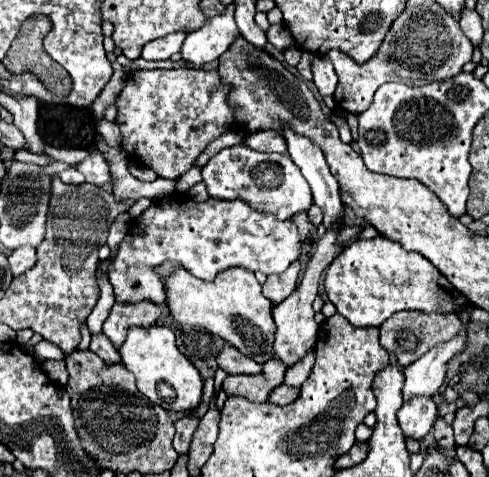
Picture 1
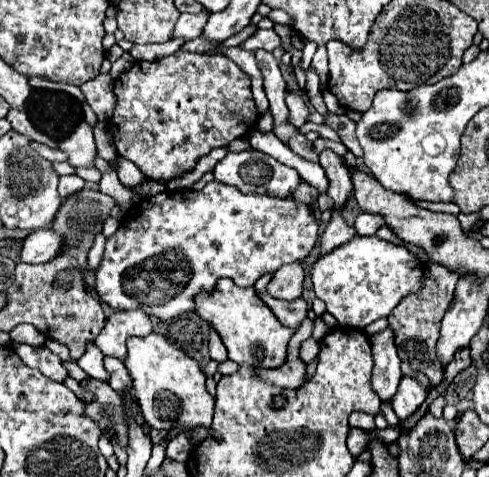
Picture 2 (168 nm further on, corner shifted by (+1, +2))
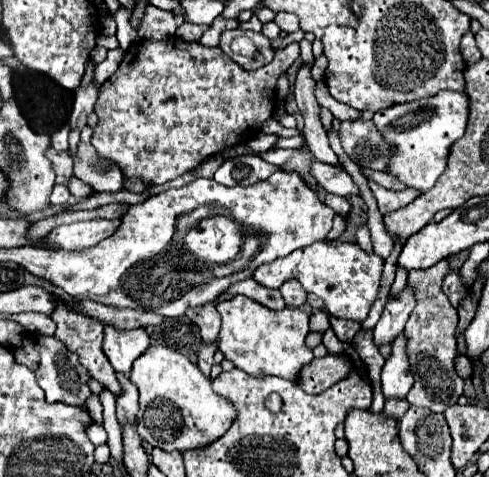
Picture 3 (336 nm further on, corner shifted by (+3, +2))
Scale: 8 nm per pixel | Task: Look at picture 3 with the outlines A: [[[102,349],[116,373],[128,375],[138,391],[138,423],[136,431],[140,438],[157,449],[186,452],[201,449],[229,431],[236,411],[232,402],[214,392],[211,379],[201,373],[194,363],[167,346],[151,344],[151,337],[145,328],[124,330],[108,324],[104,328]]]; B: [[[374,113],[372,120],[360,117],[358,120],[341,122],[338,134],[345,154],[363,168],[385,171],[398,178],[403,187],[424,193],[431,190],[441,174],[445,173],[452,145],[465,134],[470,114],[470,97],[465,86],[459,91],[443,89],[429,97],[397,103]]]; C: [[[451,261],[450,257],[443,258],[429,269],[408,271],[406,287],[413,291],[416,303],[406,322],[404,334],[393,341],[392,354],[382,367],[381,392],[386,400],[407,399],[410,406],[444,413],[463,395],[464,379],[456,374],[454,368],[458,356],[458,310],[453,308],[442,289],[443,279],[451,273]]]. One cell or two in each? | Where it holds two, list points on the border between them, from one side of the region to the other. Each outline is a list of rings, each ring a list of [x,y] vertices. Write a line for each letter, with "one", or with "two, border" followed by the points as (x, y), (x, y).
A: two, border (151, 344), (132, 363), (129, 375)
B: two, border (372, 120), (372, 124), (389, 149), (389, 158), (384, 170)
C: two, border (404, 334), (405, 352), (413, 379), (412, 388), (406, 394), (406, 398)

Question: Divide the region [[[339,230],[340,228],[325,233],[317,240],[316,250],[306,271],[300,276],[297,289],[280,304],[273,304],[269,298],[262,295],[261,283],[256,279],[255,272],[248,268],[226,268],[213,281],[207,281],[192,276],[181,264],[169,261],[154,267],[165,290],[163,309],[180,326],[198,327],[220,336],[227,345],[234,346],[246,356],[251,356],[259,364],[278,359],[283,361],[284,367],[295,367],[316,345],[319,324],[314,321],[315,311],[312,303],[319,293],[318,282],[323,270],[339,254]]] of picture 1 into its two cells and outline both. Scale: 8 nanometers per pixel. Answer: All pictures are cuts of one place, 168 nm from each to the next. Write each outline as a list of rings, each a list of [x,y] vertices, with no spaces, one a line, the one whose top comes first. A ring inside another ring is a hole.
[[[338,230],[325,233],[322,238],[317,240],[316,250],[309,261],[306,271],[300,276],[300,282],[297,289],[292,292],[286,300],[275,304],[273,307],[273,320],[276,326],[274,343],[272,345],[271,359],[283,361],[284,367],[291,368],[301,362],[308,352],[313,351],[318,338],[319,324],[314,321],[315,311],[312,303],[315,301],[318,291],[318,282],[323,270],[328,267],[334,257],[339,254],[340,245],[337,243]]]
[[[163,262],[154,270],[162,279],[165,290],[163,309],[179,323],[189,325],[220,336],[227,345],[232,345],[254,361],[264,364],[271,359],[276,326],[273,307],[269,298],[262,295],[261,283],[255,272],[248,268],[232,267],[222,270],[213,281],[192,276],[181,264]]]

